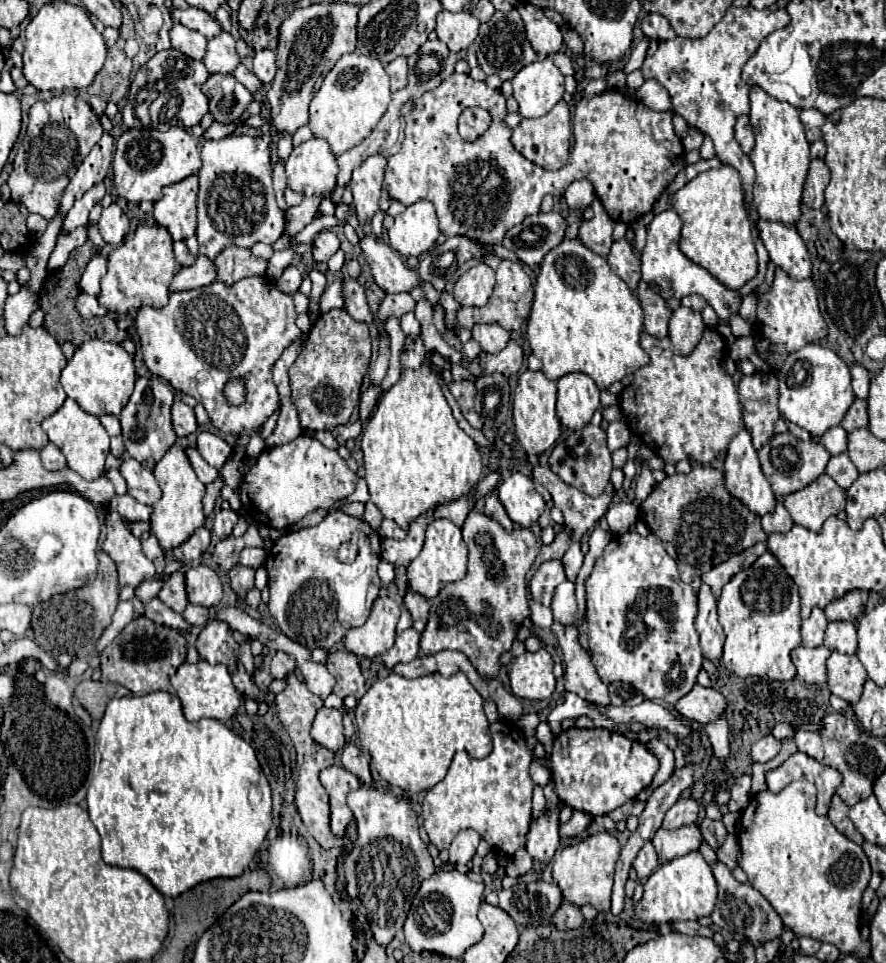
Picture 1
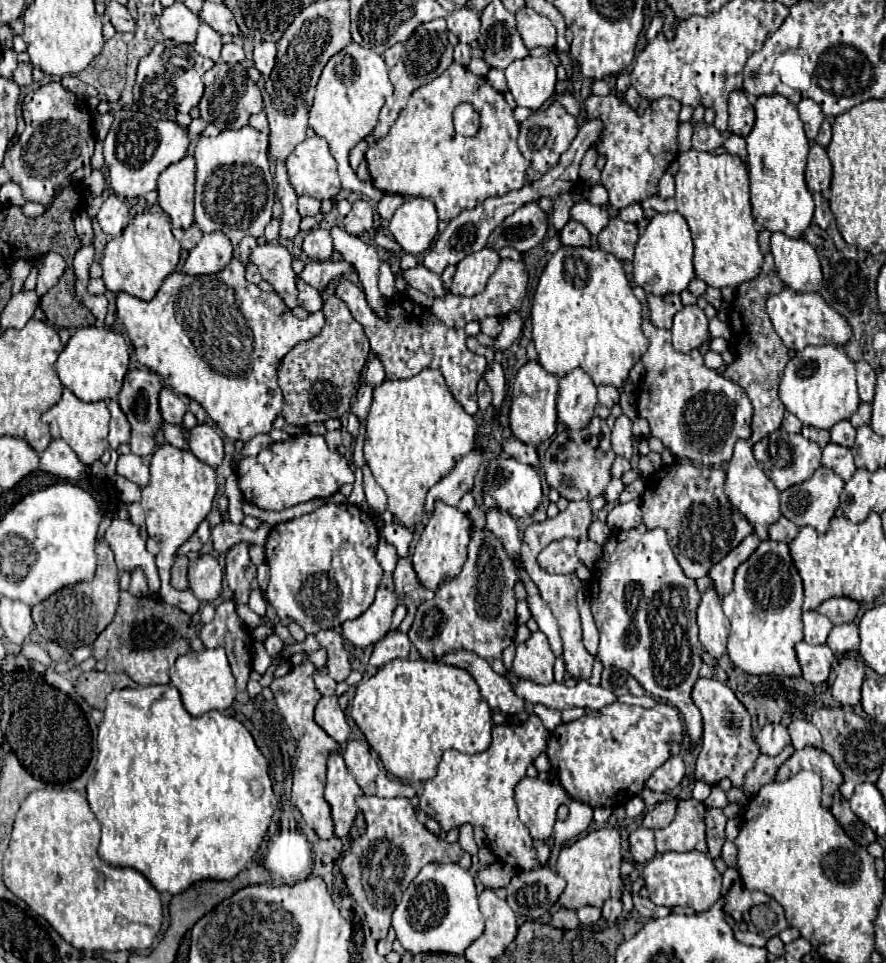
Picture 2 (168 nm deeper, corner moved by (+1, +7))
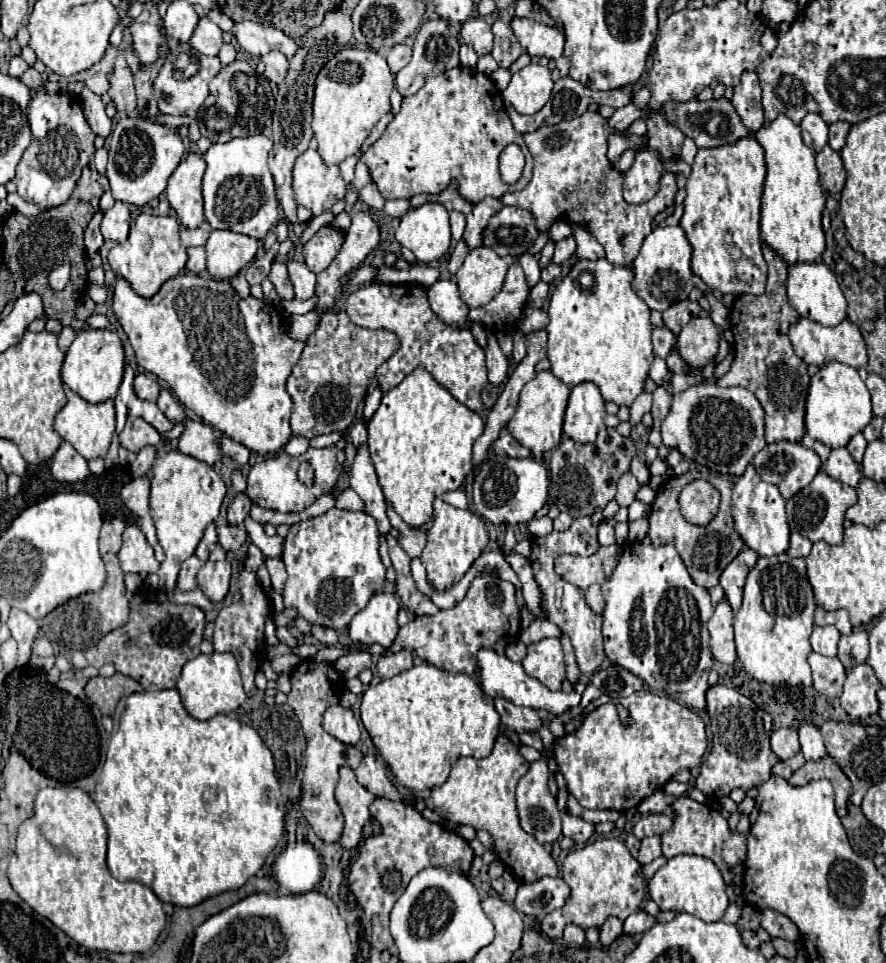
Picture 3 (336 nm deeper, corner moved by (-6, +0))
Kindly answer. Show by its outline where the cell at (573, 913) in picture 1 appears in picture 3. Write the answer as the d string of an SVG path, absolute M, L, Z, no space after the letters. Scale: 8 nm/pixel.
M567 925L563 931L563 943L571 947L581 947L585 945L585 931L579 925Z

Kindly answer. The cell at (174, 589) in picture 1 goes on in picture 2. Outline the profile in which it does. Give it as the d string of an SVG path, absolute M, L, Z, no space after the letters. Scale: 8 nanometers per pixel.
M178 556L174 566L172 566L172 586L174 588L178 588L178 590L186 590L188 588L186 570L188 570L188 558L186 556Z

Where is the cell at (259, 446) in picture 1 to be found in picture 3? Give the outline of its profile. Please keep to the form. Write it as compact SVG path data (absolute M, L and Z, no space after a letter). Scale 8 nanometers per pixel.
M167 451L155 457L151 477L151 505L149 513L157 529L159 545L165 551L165 561L159 567L159 589L173 591L181 563L191 557L209 523L219 517L219 507L225 497L225 483L213 467L189 457L181 451Z

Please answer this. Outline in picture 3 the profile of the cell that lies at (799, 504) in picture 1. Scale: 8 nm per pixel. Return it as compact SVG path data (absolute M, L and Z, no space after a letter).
M821 471L811 485L787 499L787 521L791 531L799 531L803 537L815 541L825 541L829 545L839 545L843 541L843 521L845 511L857 503L857 493L853 487L843 485L837 479L831 479Z

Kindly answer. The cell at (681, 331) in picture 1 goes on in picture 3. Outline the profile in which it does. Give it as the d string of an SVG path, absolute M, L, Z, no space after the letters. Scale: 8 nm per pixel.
M699 315L679 333L679 355L693 367L705 367L719 349L719 331L709 315Z

